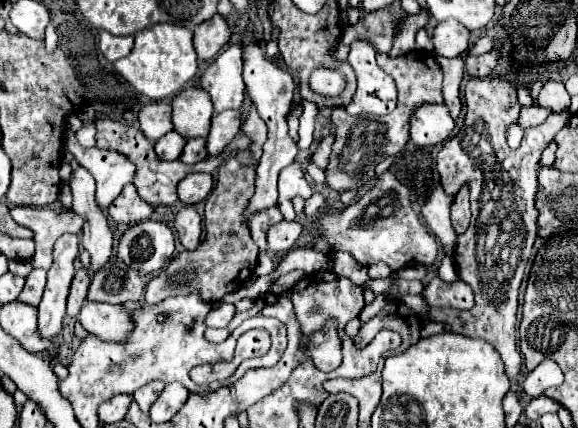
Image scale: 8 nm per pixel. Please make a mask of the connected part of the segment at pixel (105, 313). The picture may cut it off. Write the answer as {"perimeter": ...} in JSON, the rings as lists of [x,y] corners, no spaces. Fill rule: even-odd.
{"perimeter":[[[84,302],[78,320],[82,328],[104,340],[104,342],[128,342],[132,334],[134,320],[132,314],[120,304],[102,304],[102,302]]]}

